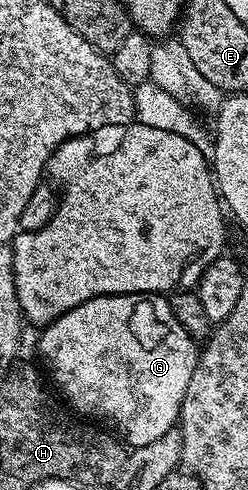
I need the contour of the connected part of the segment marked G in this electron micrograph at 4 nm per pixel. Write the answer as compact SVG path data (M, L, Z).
M114 293L111 297L94 297L65 311L50 325L42 326L40 333L43 334L39 337L39 353L51 368L50 380L53 385L55 380L54 388L63 392L62 400L76 414L84 413L79 415L100 422L112 421L118 436L131 449L145 447L145 443L153 443L153 439L161 439L165 431L176 428L179 408L185 399L189 379L193 379L201 349L196 338L191 337L189 331L181 327L177 315L173 315L166 296Z

